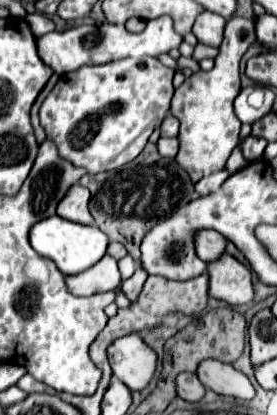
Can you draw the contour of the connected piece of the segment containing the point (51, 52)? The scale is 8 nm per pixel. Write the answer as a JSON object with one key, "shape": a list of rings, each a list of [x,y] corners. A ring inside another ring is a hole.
{"shape":[[[167,16],[155,18],[147,22],[147,28],[141,34],[129,34],[125,30],[125,26],[117,26],[117,24],[95,24],[95,26],[79,26],[79,28],[71,28],[65,32],[51,32],[51,34],[43,34],[37,40],[39,46],[39,56],[53,68],[53,72],[57,74],[65,74],[65,72],[73,72],[79,70],[85,64],[107,64],[113,60],[121,60],[127,56],[157,56],[157,54],[167,54],[171,48],[177,48],[181,44],[181,36],[173,30],[173,22]]]}

